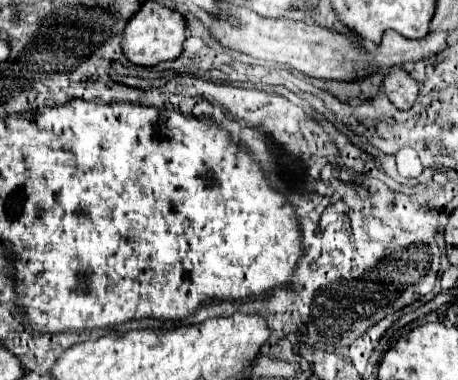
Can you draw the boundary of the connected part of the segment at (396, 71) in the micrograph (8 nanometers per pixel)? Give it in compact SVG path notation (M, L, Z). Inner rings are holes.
M395 66L385 78L385 92L399 110L409 110L417 100L419 86L401 66Z

